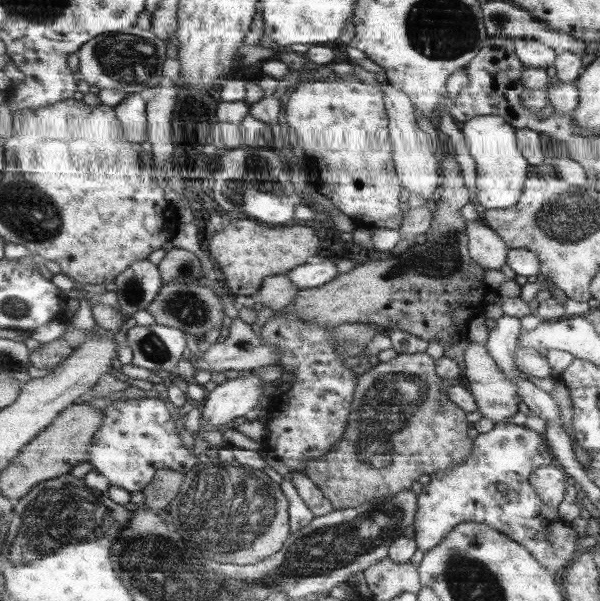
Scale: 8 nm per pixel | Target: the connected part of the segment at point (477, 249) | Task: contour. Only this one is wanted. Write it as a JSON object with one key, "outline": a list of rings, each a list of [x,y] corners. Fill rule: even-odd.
{"outline":[[[482,219],[467,221],[469,248],[473,259],[488,270],[500,270],[507,264],[510,247]]]}

